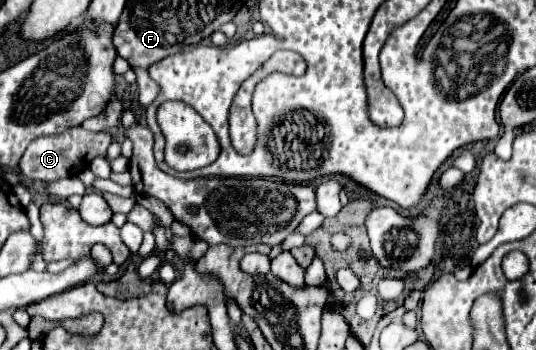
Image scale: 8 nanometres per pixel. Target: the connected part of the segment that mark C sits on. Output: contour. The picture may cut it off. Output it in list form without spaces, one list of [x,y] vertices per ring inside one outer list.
[[[82,126],[70,128],[58,136],[46,136],[34,140],[20,160],[20,172],[30,180],[62,180],[68,176],[78,176],[82,170],[88,168],[92,158],[102,156],[106,158],[106,150],[112,142],[110,132],[88,132]]]

